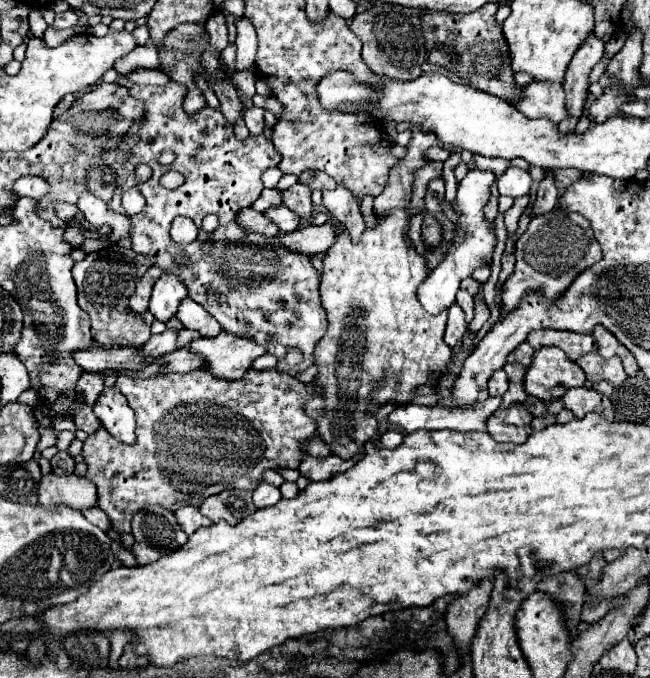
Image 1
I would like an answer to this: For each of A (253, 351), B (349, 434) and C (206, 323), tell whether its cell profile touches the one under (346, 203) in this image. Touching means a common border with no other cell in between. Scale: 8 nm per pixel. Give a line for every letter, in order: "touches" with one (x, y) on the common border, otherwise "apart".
A: apart
B: touches (350, 235)
C: apart

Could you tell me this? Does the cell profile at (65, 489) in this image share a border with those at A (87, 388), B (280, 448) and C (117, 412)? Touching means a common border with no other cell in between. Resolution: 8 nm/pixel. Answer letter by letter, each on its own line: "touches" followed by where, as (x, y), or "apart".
A: apart
B: touches (95, 487)
C: apart

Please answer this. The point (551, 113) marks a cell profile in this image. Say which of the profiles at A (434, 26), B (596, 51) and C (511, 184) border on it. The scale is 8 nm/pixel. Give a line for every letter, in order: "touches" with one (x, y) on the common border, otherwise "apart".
A: touches (520, 95)
B: touches (565, 104)
C: apart

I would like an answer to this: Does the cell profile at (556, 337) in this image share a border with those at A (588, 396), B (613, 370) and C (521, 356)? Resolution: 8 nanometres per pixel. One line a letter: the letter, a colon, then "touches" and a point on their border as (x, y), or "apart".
A: apart
B: touches (585, 354)
C: touches (530, 344)

